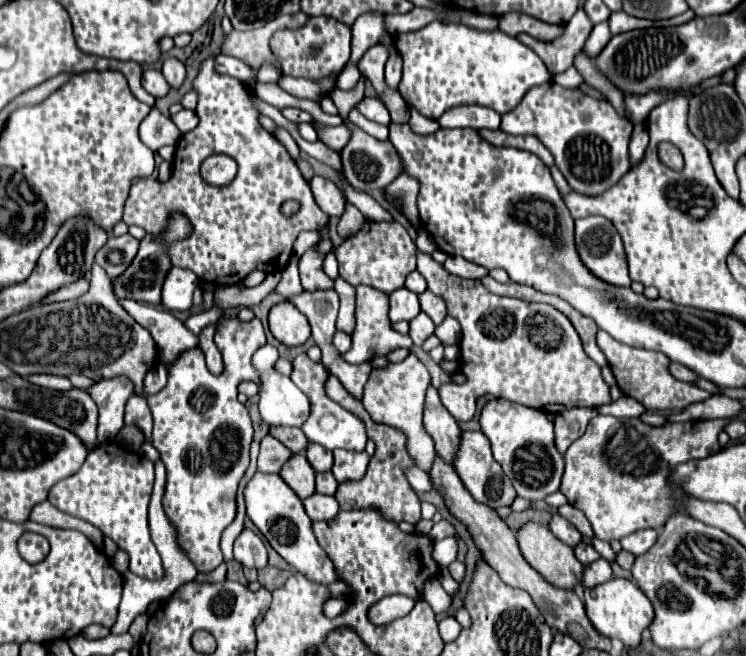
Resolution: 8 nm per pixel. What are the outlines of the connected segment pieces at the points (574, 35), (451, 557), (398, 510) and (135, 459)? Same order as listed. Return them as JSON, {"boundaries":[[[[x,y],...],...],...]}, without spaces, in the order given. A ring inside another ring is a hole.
{"boundaries":[[[[579,9],[570,19],[570,23],[564,25],[564,35],[560,39],[544,43],[544,41],[530,37],[528,33],[520,33],[518,41],[528,45],[546,63],[552,75],[558,75],[566,71],[568,67],[572,67],[574,53],[584,47],[588,35],[592,33],[592,27],[594,25],[587,17],[586,11]]],[[[446,537],[434,543],[434,559],[442,567],[448,567],[452,561],[456,561],[456,557],[458,557],[458,539],[456,537]]],[[[330,375],[330,381],[326,383],[326,395],[336,401],[338,405],[342,405],[344,409],[352,411],[354,415],[358,415],[360,419],[364,419],[366,432],[368,439],[374,439],[376,441],[376,453],[374,457],[370,459],[368,463],[368,471],[362,479],[358,479],[356,483],[340,483],[338,491],[336,491],[336,501],[340,503],[342,511],[348,511],[348,507],[378,507],[380,511],[384,511],[384,515],[396,523],[400,521],[408,521],[408,523],[418,523],[420,521],[420,499],[418,499],[418,493],[412,489],[408,477],[406,477],[406,469],[414,467],[414,459],[410,457],[408,453],[408,447],[406,447],[406,441],[408,437],[396,429],[396,427],[390,427],[390,425],[378,425],[374,422],[368,411],[364,409],[362,401],[356,399],[354,395],[350,395],[344,385],[334,377]]],[[[110,441],[90,451],[80,471],[72,477],[66,477],[64,481],[58,481],[50,489],[48,499],[60,511],[86,519],[96,525],[106,537],[112,537],[112,541],[130,555],[132,573],[146,579],[162,579],[162,559],[156,551],[156,545],[152,543],[148,527],[148,503],[152,495],[152,485],[154,463],[132,449]]]]}

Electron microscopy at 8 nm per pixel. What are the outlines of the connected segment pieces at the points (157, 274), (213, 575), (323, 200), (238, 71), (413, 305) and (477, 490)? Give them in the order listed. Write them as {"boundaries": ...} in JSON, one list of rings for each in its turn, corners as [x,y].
{"boundaries":[[[[184,213],[168,215],[168,225],[164,227],[164,231],[160,231],[158,235],[146,235],[140,241],[140,249],[138,249],[138,255],[132,261],[132,265],[124,271],[124,275],[120,275],[120,279],[114,281],[116,297],[118,299],[128,297],[134,301],[146,301],[150,305],[160,305],[160,291],[162,291],[168,271],[172,269],[168,247],[180,239],[186,239],[190,233],[192,233],[192,223],[188,221],[188,217]]],[[[220,563],[220,567],[216,567],[216,571],[210,571],[208,575],[204,573],[198,573],[196,583],[222,583],[226,581],[226,563]]],[[[314,177],[310,181],[312,193],[316,203],[320,205],[320,209],[324,213],[328,213],[330,217],[342,217],[344,209],[346,209],[346,199],[344,199],[344,191],[332,183],[330,179],[324,177]]],[[[220,53],[216,57],[216,69],[220,69],[220,73],[226,73],[226,75],[232,75],[232,77],[238,77],[242,81],[254,81],[256,83],[256,77],[258,77],[258,71],[248,67],[248,63],[236,59],[236,57],[228,57],[224,53]]],[[[400,289],[390,293],[390,321],[410,321],[420,313],[420,301],[418,295],[408,291],[408,289]]],[[[464,431],[454,469],[460,475],[460,479],[466,485],[466,489],[474,495],[474,499],[484,503],[484,505],[488,505],[488,507],[492,507],[492,509],[500,507],[500,505],[512,505],[512,501],[516,499],[514,487],[512,487],[510,479],[504,475],[500,463],[496,463],[492,459],[488,437],[482,431]]]]}

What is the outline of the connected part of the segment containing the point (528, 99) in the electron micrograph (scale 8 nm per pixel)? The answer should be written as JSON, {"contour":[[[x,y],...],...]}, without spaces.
{"contour":[[[554,81],[532,87],[516,109],[502,115],[500,129],[510,135],[538,137],[554,155],[556,167],[566,177],[568,185],[582,195],[602,195],[630,169],[628,141],[632,123],[608,101],[596,101],[580,89],[564,89]]]}

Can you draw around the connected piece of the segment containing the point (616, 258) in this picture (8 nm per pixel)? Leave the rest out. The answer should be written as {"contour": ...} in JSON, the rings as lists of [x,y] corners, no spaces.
{"contour":[[[590,215],[584,219],[576,219],[576,247],[578,247],[578,253],[584,261],[584,265],[594,275],[604,279],[606,283],[620,285],[620,287],[628,287],[632,283],[632,279],[628,275],[626,255],[624,255],[624,243],[610,219],[604,219],[602,215]]]}

